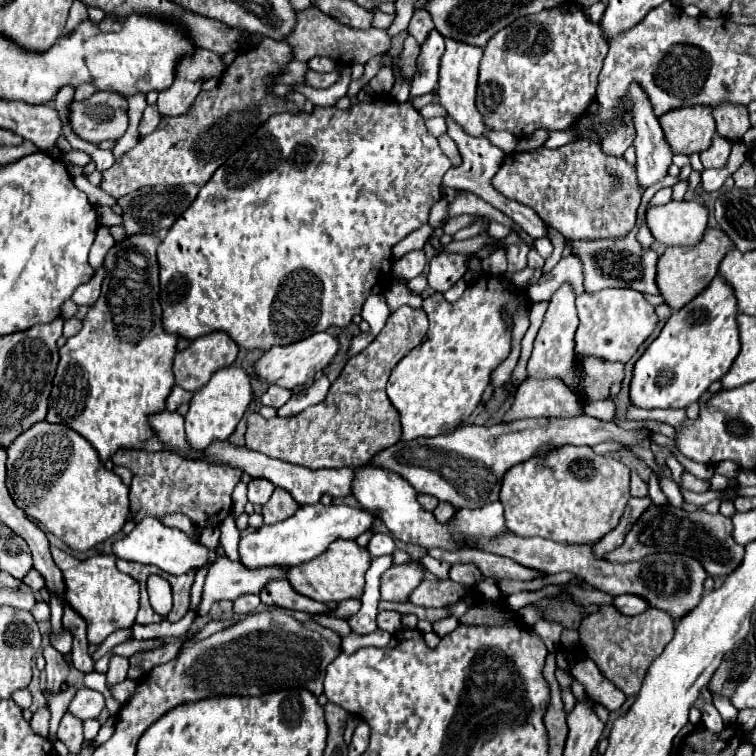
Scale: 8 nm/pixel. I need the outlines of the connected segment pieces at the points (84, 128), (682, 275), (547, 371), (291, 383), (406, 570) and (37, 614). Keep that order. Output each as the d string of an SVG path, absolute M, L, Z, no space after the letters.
M98 91L88 101L82 101L82 103L74 101L72 103L70 125L76 131L76 135L80 135L82 139L86 139L90 143L100 143L104 139L116 141L128 129L128 103L122 95L118 95L114 91Z
M708 229L704 239L694 247L666 247L666 251L658 257L656 267L656 285L660 285L660 295L664 303L674 311L682 309L688 301L692 301L700 291L710 285L710 281L718 273L720 261L732 249L734 243L720 229Z
M570 283L560 285L560 289L552 295L548 311L546 311L544 321L542 321L542 327L534 339L532 355L528 359L528 377L536 377L536 379L560 377L572 389L578 387L580 377L578 377L576 359L574 359L574 333L578 327L578 315L576 315L574 299L576 299L576 293L572 291Z
M316 333L308 339L302 339L292 345L272 347L256 363L256 371L258 371L260 381L274 383L274 385L280 385L286 389L294 389L296 385L308 385L318 371L326 369L332 363L332 359L336 357L338 349L340 349L340 345L338 345L336 337L332 337L330 333Z
M410 559L404 565L390 567L380 577L380 593L384 601L408 601L408 595L424 579L426 567L420 559Z
M38 601L36 607L32 607L30 613L34 615L36 621L48 621L50 619L50 607L48 607L46 601Z

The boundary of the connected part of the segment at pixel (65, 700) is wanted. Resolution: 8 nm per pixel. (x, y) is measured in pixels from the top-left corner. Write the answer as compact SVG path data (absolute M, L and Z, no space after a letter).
M69 687L65 691L62 691L57 694L48 694L46 692L43 692L43 695L47 701L47 706L51 713L48 738L53 742L58 740L57 730L60 721L64 713L66 712L66 709L70 701L72 701L75 693L76 693L76 689L74 687Z

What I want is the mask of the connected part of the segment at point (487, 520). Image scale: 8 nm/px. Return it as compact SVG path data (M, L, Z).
M374 463L362 465L354 469L354 479L352 479L352 495L356 497L356 501L370 509L370 511L378 511L380 519L386 523L386 527L390 529L390 533L404 541L404 543L416 543L422 545L426 549L432 547L442 547L442 549L462 549L462 541L468 537L496 537L500 533L506 531L504 525L504 507L500 505L500 501L488 503L480 509L466 509L466 511L458 511L450 523L438 523L434 519L434 515L430 511L424 511L420 507L420 503L416 501L416 491L412 489L412 485L392 473L392 471L382 471L382 467L374 467Z

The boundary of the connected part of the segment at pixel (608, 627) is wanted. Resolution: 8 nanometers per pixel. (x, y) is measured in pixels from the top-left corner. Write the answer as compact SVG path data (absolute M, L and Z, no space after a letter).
M600 605L598 613L592 613L582 621L578 633L584 651L598 665L600 673L626 695L636 695L652 659L656 659L672 639L674 625L674 619L664 611L648 609L636 617L626 617L612 605Z

